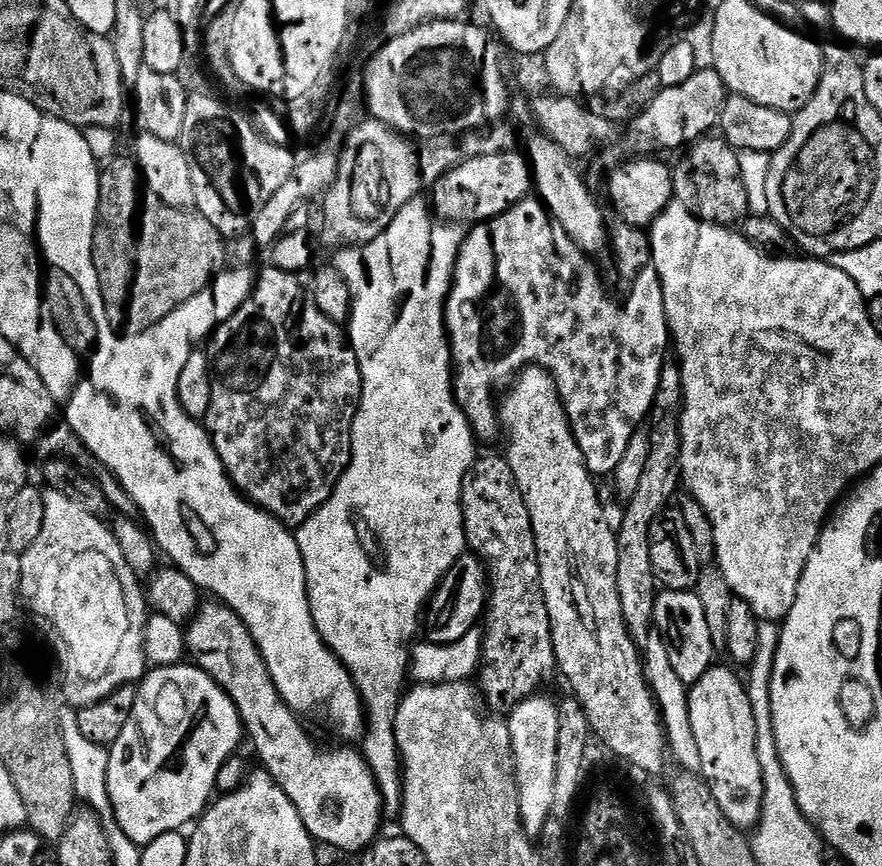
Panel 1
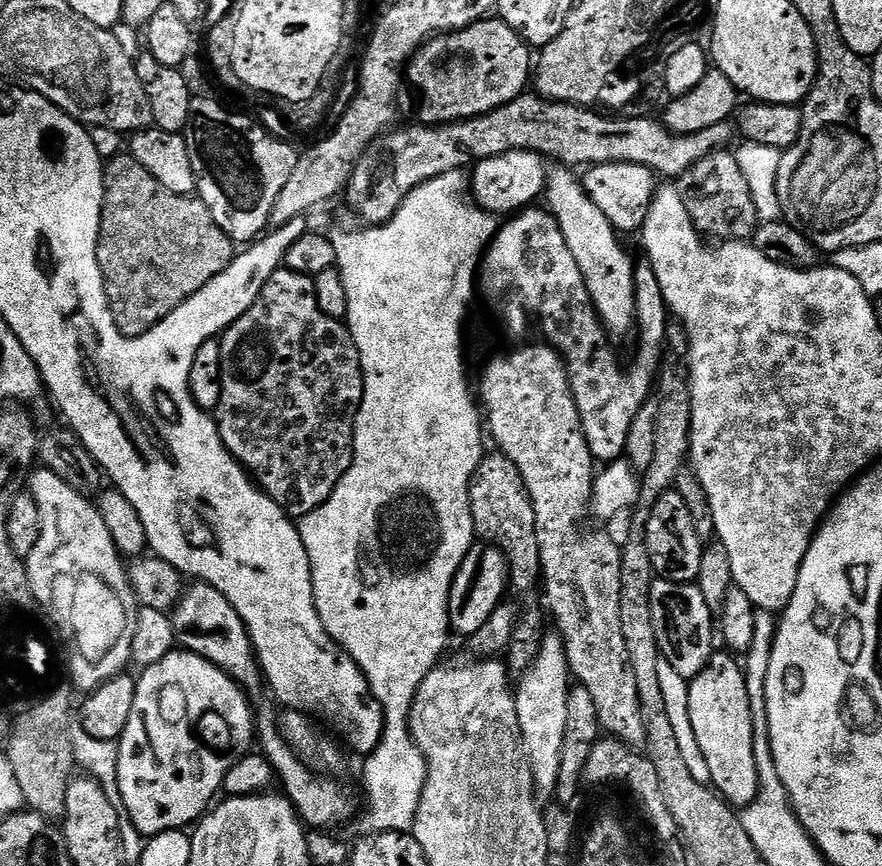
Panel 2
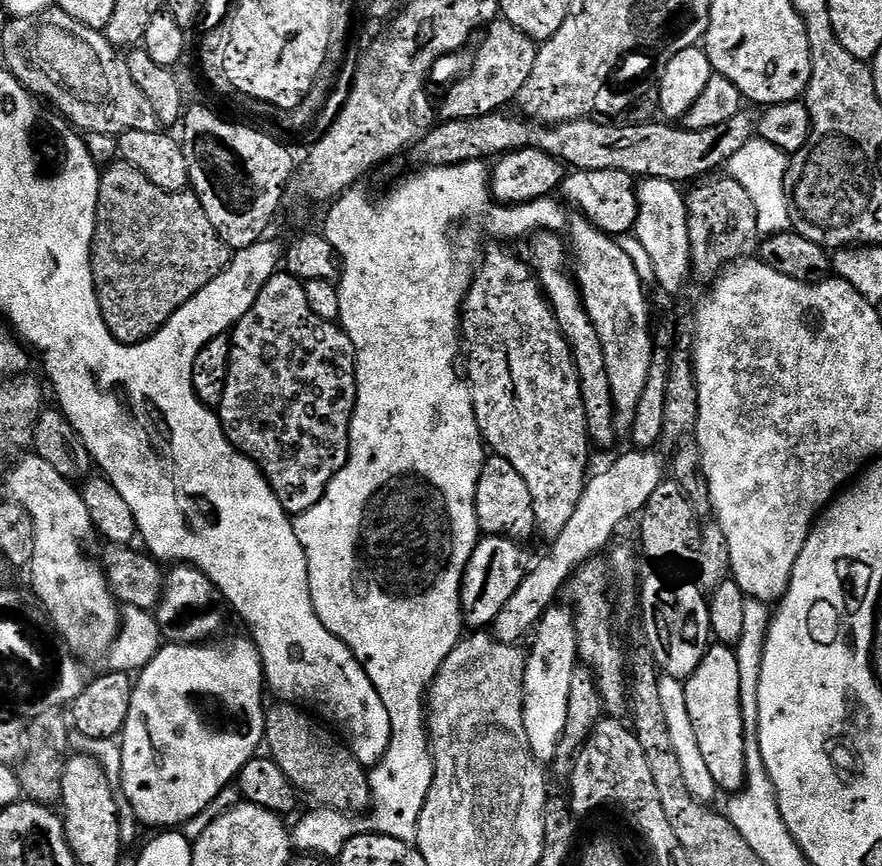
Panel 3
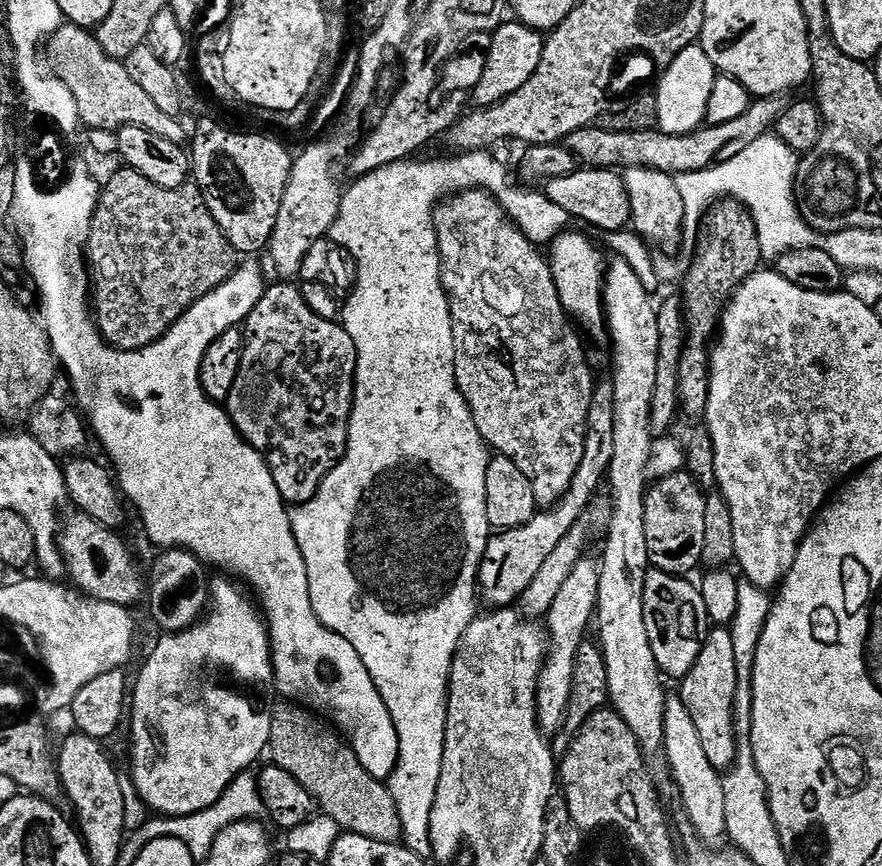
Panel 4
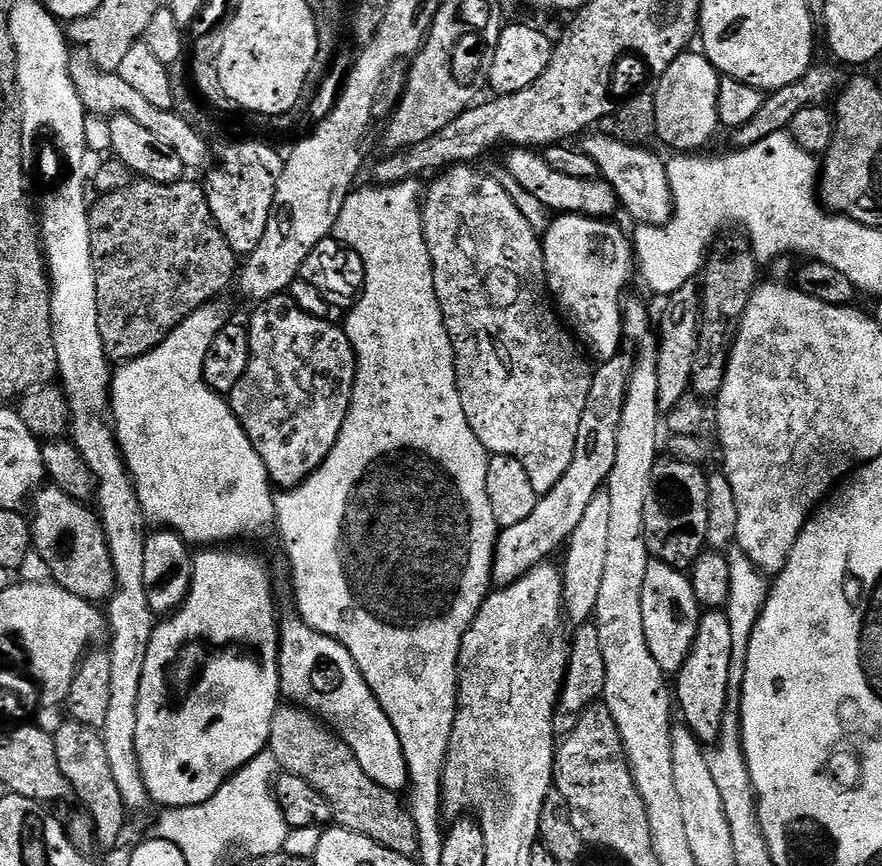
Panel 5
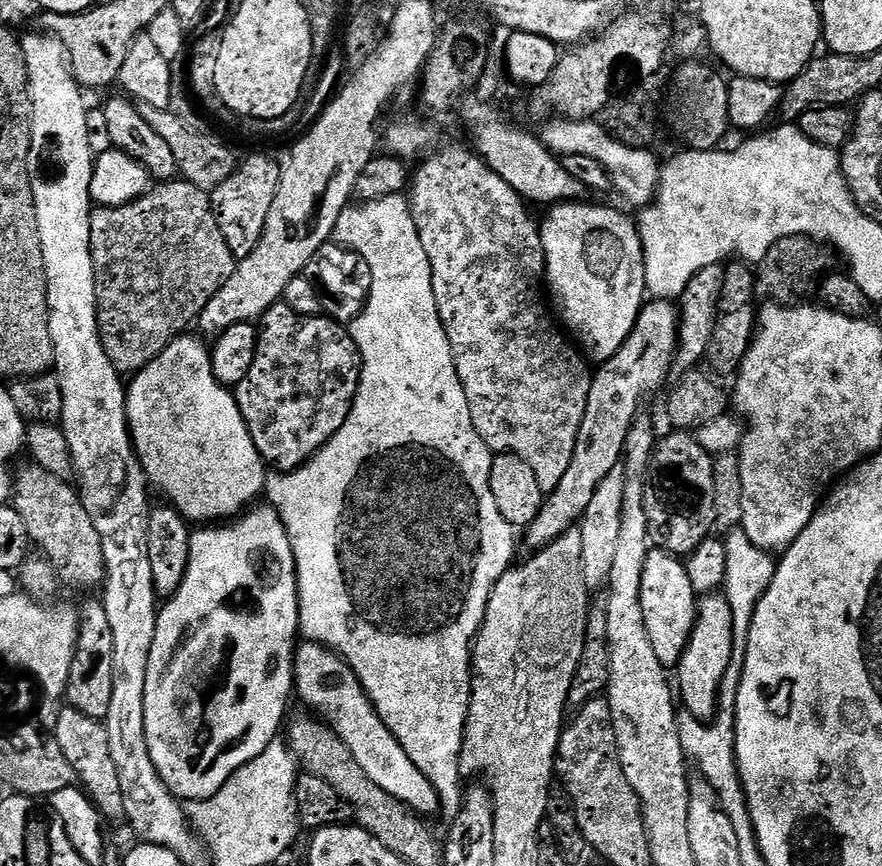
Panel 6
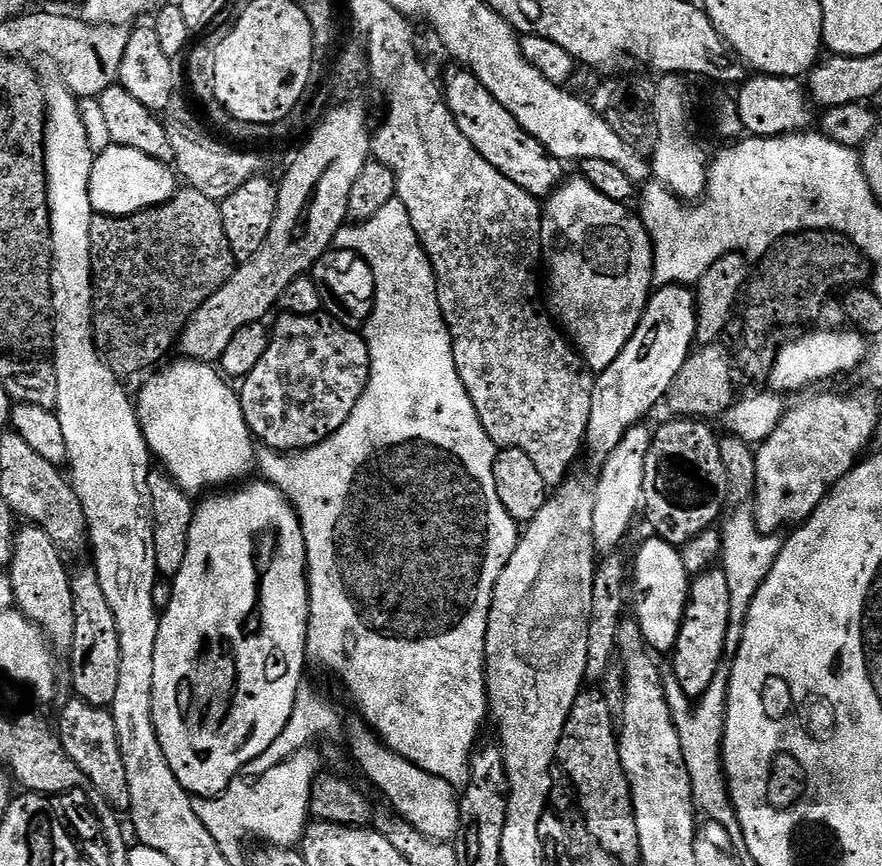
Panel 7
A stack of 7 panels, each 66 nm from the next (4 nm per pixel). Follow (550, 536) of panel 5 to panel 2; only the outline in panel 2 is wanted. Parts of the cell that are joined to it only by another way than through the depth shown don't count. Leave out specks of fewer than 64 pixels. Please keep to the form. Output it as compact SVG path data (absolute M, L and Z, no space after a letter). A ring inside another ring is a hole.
M483 542L473 543L451 584L448 599L448 623L451 631L455 635L462 635L463 638L472 637L486 624L492 612L500 604L505 603L504 591L509 591L509 588L508 559L504 557L503 552ZM468 572L472 572L472 576L468 576Z

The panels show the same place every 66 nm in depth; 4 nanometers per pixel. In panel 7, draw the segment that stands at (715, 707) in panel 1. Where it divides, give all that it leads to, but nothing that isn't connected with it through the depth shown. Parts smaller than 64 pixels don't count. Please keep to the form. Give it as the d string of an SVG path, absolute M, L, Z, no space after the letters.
M713 566L691 581L688 604L684 607L682 626L678 630L678 642L670 653L671 675L689 698L698 698L714 682L718 666L725 663L724 647L726 630L730 626L730 588L726 586L723 567Z

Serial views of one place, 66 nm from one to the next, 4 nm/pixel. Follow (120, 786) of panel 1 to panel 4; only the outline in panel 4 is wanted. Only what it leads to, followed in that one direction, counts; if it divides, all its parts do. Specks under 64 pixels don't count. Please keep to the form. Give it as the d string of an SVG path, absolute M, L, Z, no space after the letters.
M220 578L213 579L210 584L210 603L206 608L206 615L197 620L191 628L185 628L183 632L173 632L161 635L156 649L148 656L140 677L136 680L136 689L130 692L130 708L132 704L132 781L131 787L138 790L141 801L148 804L156 812L164 816L188 816L195 817L197 812L206 810L230 786L230 782L241 772L249 771L252 763L265 755L269 747L271 714L268 695L274 692L274 677L272 675L272 643L268 641L268 626L257 605L250 599L249 593L235 579Z

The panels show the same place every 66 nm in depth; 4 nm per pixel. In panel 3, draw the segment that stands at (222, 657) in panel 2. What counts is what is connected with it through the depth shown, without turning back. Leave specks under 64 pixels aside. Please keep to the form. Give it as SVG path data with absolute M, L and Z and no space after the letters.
M176 564L173 569L164 577L160 602L154 609L161 637L173 644L203 644L219 637L216 635L224 628L226 605L214 582L190 564Z

